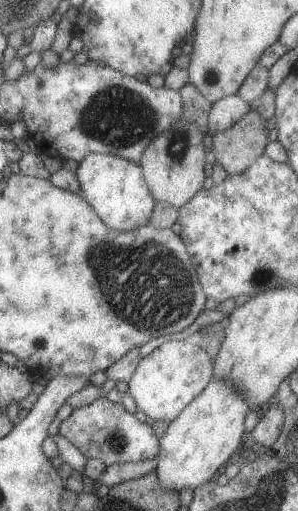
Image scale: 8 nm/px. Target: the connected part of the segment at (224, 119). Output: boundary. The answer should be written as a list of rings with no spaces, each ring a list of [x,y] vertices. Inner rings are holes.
[[[238,93],[213,102],[209,115],[208,133],[214,134],[229,129],[249,111],[250,103],[247,103]]]

